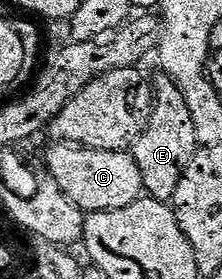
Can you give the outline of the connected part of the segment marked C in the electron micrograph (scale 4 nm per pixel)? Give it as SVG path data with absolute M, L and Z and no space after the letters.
M53 143L44 154L45 164L63 195L86 214L115 211L141 200L143 178L132 152L83 149L68 143Z

